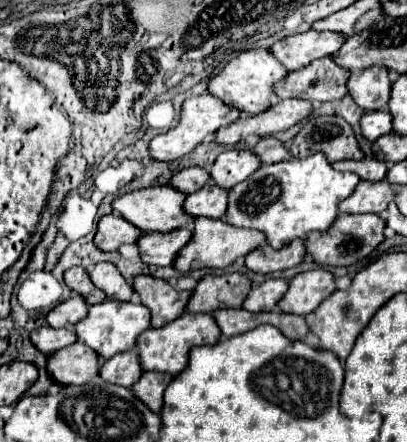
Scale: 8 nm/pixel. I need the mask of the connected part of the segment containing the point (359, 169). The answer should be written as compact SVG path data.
M367 157L361 161L339 161L333 163L333 167L339 171L353 171L367 181L381 181L387 177L387 165L375 157Z

